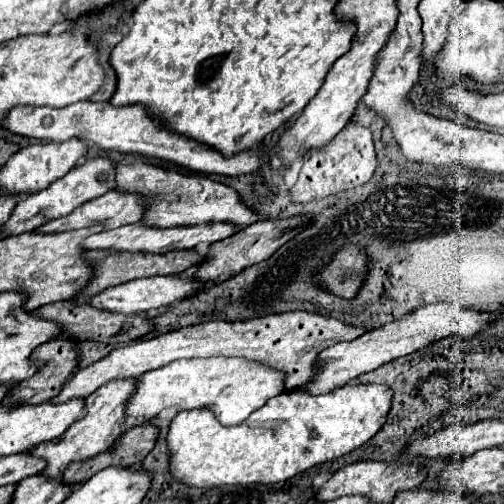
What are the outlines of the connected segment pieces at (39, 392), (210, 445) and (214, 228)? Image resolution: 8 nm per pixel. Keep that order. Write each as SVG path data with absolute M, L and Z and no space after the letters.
M54 338L54 340L38 346L32 356L34 356L34 360L44 360L46 366L40 372L36 372L32 378L22 380L20 384L16 384L8 392L8 396L4 398L2 406L12 406L12 404L42 404L42 402L48 402L54 396L58 396L58 392L62 390L62 386L66 384L66 380L78 370L78 344L72 338L68 338L68 340Z
M358 384L358 386L342 386L328 394L308 394L306 390L288 390L280 396L268 400L266 406L248 416L246 422L238 426L222 426L214 420L214 414L208 408L196 408L190 412L180 412L168 432L168 448L170 448L170 466L172 474L188 484L188 486L224 486L224 484L276 484L294 478L296 474L322 464L334 458L344 456L346 452L368 442L380 428L386 424L386 416L392 404L392 392L384 384Z
M142 222L128 224L122 228L114 230L104 230L100 234L90 236L84 246L90 250L126 250L126 252L152 252L152 254L164 254L170 250L184 250L184 248L194 248L202 242L214 244L220 242L232 234L236 234L240 228L234 224L200 224L200 226L176 226L176 228L150 228Z

